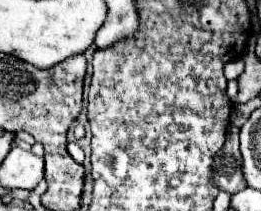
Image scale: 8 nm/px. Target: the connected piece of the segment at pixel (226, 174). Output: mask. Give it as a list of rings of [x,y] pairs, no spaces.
[[[229,127],[227,141],[223,149],[213,159],[213,181],[219,189],[229,191],[231,195],[245,189],[245,177],[241,171],[241,151],[239,151],[239,127]]]

